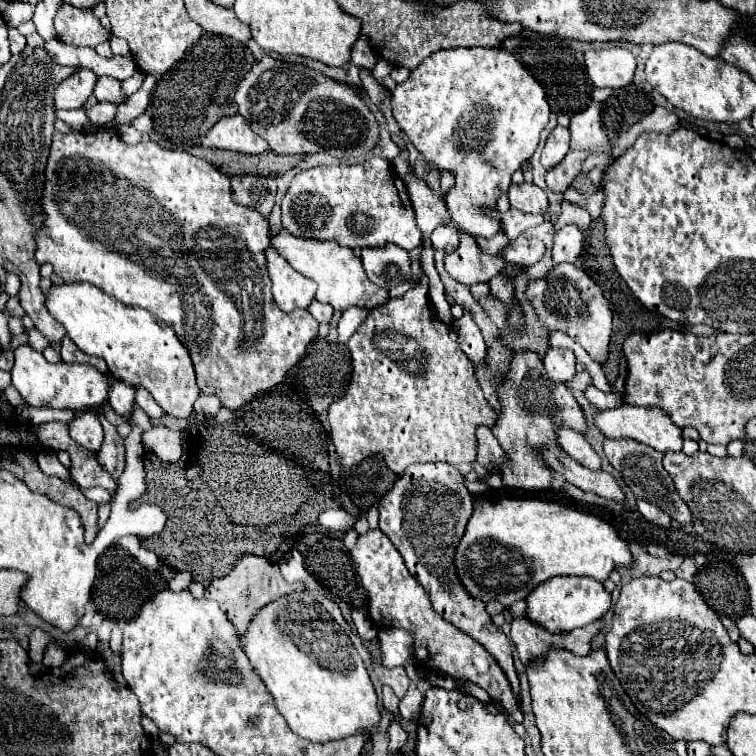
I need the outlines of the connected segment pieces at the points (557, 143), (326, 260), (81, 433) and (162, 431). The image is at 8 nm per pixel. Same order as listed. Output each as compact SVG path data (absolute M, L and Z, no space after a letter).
M557 126L545 142L545 148L541 152L541 164L549 170L557 166L567 152L569 152L569 130L563 126Z
M281 228L279 232L271 234L271 246L303 276L317 282L319 290L315 298L319 302L331 304L335 310L343 312L349 306L361 306L361 308L375 308L379 304L385 304L389 300L389 294L385 288L379 288L371 284L363 272L361 258L355 256L351 248L339 246L335 240L311 240L303 236L293 236L289 230Z
M81 414L77 416L71 424L69 424L69 434L77 440L79 446L97 452L101 448L103 442L103 428L99 424L99 420L95 418L95 414Z
M163 424L143 434L143 446L145 450L151 450L153 454L157 454L161 460L167 460L167 462L177 462L183 454L181 434L169 430Z

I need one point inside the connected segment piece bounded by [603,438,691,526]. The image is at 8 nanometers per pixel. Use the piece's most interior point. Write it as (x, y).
(640, 465)

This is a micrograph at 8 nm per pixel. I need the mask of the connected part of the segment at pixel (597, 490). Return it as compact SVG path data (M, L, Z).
M545 450L545 460L553 466L555 472L563 474L567 482L581 488L583 492L591 492L595 496L601 496L605 500L619 502L621 506L627 504L623 488L617 484L617 480L607 472L591 472L577 464L573 458L569 458L565 452L559 450Z

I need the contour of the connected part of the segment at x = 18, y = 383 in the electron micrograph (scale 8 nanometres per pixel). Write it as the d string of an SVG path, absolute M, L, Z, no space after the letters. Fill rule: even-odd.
M21 344L13 350L15 366L11 370L11 384L33 408L75 408L85 410L87 406L101 406L109 400L111 378L89 364L51 364L41 352L29 344Z

